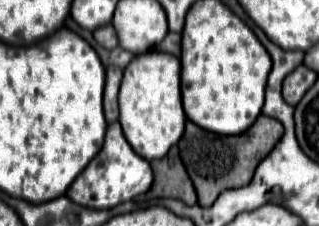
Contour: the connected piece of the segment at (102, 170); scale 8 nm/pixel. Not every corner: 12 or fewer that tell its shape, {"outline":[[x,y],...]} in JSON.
{"outline":[[121,124],[67,196],[85,208],[113,208],[153,184]]}

